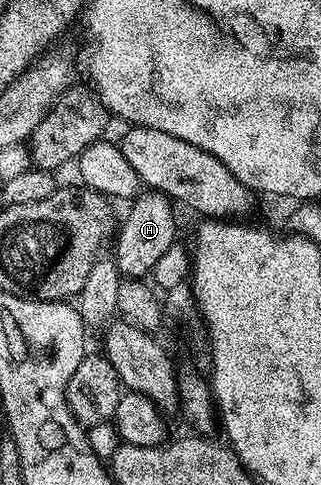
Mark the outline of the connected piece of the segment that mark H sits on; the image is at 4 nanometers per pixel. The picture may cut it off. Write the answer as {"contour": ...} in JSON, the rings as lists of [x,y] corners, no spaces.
{"contour":[[[141,192],[131,199],[128,215],[122,218],[115,235],[114,257],[121,275],[128,280],[144,280],[151,275],[158,260],[166,250],[178,242],[176,236],[176,214],[172,199],[157,192]]]}

